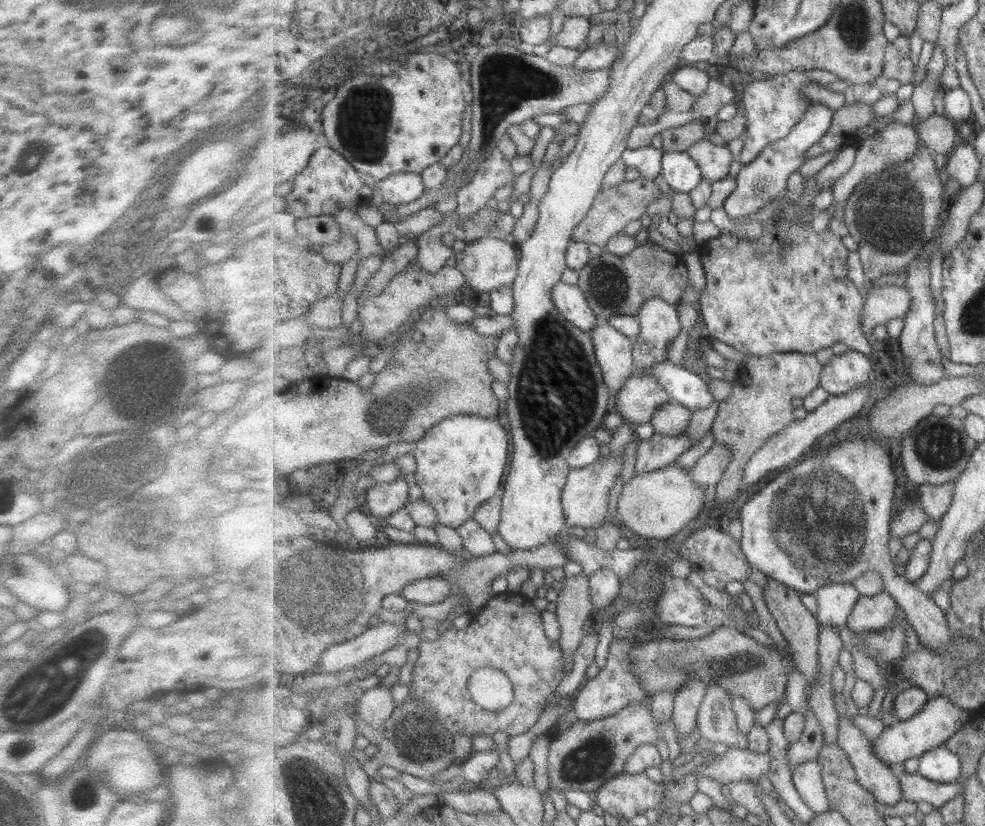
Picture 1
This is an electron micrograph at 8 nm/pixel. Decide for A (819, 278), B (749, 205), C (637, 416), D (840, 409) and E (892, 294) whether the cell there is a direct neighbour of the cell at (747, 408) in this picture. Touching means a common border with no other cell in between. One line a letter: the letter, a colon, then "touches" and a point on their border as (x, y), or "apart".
A: touches (780, 352)
B: apart
C: apart
D: touches (758, 449)
E: apart

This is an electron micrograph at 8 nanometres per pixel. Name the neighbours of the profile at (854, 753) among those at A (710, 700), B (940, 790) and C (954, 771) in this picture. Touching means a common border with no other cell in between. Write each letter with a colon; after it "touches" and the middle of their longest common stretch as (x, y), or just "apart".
A: apart
B: touches (899, 781)
C: apart

